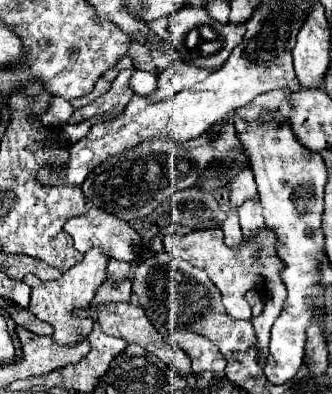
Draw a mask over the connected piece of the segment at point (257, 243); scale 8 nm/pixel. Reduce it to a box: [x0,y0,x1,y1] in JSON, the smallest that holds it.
[164,228,286,364]

